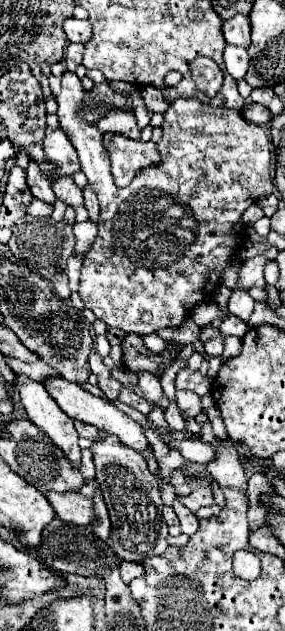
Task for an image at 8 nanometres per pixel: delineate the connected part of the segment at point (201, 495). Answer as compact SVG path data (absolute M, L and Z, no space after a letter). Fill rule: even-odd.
M202 486L202 488L194 490L190 496L178 496L178 500L182 504L186 504L192 512L196 512L202 506L212 506L214 504L214 496L212 496L210 486Z

